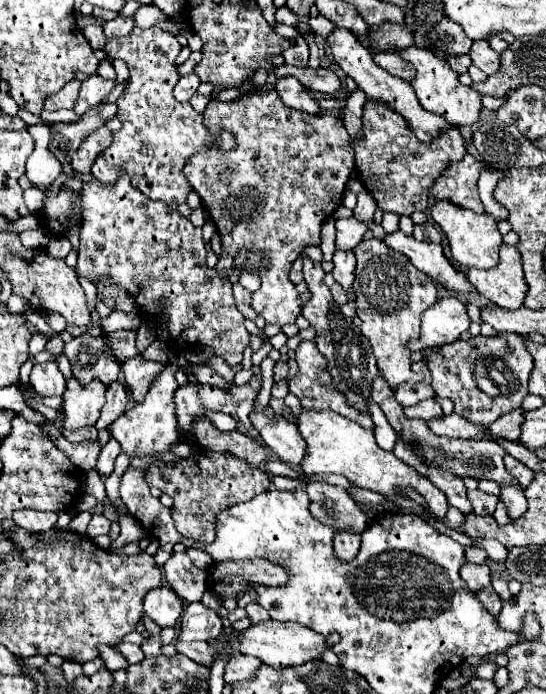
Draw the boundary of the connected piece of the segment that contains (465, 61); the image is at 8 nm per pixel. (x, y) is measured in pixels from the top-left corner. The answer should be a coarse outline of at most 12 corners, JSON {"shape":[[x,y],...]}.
{"shape":[[468,55],[448,57],[448,65],[456,73],[466,73],[472,59]]}

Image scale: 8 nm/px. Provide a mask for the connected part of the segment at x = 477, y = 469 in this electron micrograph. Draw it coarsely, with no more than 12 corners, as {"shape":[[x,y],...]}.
{"shape":[[384,377],[372,399],[426,463],[458,477],[518,485],[492,441],[436,437],[408,419]]}

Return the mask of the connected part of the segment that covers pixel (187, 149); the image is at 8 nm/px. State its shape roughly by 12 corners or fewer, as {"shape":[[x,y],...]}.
{"shape":[[160,27],[110,37],[130,69],[122,129],[96,159],[104,183],[130,175],[178,207],[182,167],[210,139],[172,95],[182,45]]}

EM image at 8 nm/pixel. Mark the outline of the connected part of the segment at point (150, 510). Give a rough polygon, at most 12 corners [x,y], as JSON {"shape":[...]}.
{"shape":[[128,467],[120,497],[148,535],[160,543],[156,565],[186,539],[170,509],[152,497],[144,469]]}

